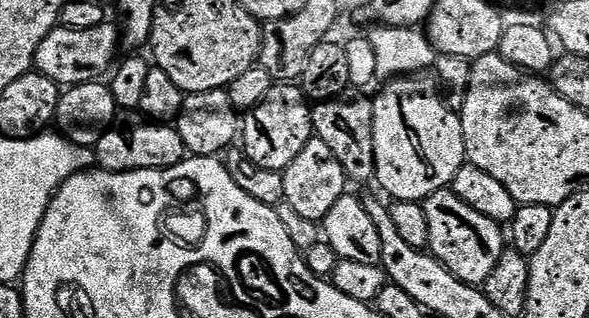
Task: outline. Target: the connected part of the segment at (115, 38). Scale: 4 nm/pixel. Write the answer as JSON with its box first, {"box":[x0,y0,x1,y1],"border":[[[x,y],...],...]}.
{"box":[35,20,122,88],"border":[[[105,20],[98,28],[86,28],[86,32],[65,26],[52,30],[50,36],[46,36],[42,44],[38,44],[35,69],[54,80],[61,88],[103,79],[113,69],[117,61],[116,45],[119,47],[122,42],[121,33],[113,23],[112,26],[111,21]]]}

